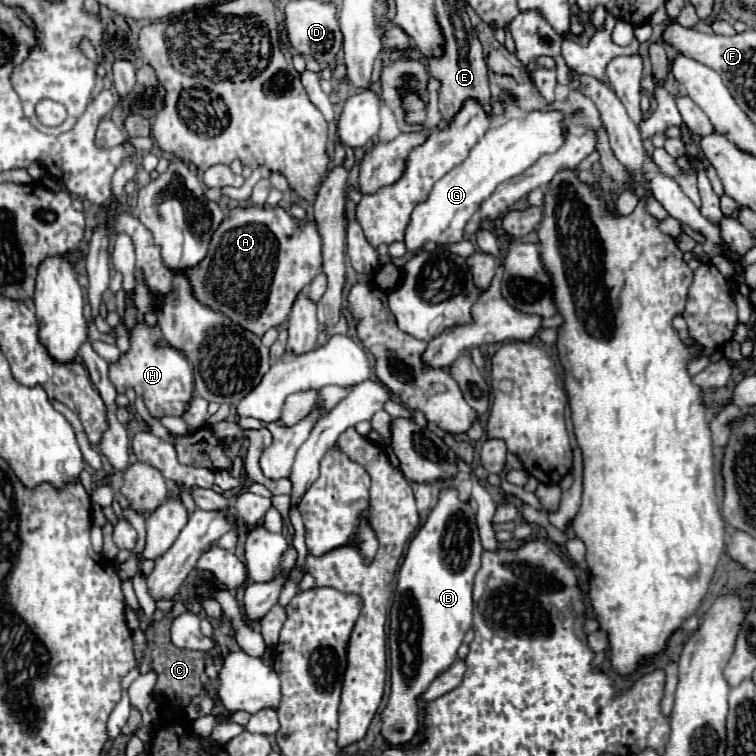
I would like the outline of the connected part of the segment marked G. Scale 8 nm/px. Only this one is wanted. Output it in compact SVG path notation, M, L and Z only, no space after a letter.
M532 110L522 118L514 118L490 128L470 150L470 156L452 168L446 176L442 176L434 184L430 198L414 208L404 238L408 252L422 250L422 244L428 240L440 244L460 242L464 238L464 224L472 218L480 204L490 198L498 184L522 174L540 156L556 152L566 142L568 130L564 126L564 120L566 116L560 110Z

